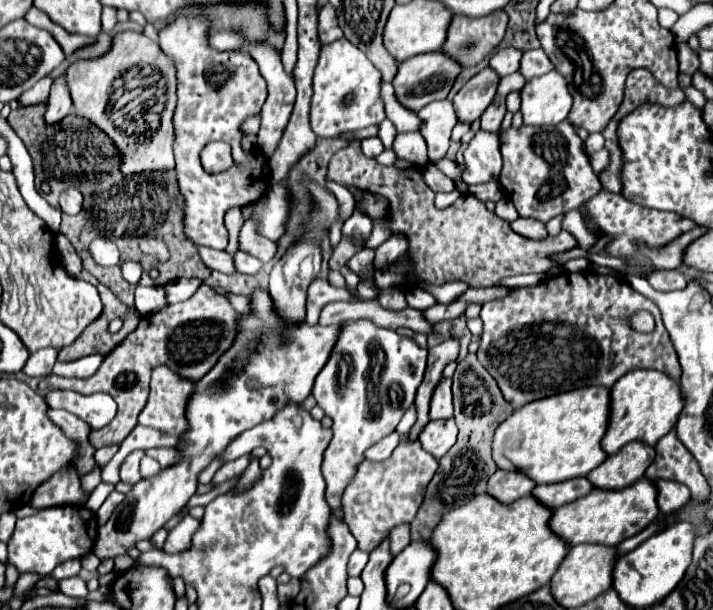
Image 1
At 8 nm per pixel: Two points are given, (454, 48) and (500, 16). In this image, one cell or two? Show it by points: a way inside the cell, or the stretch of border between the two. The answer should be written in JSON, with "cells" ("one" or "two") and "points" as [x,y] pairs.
{"cells":"one","points":[[479,31]]}

